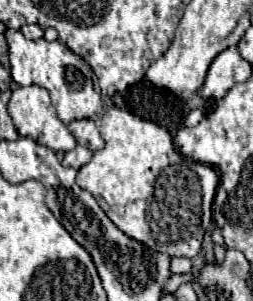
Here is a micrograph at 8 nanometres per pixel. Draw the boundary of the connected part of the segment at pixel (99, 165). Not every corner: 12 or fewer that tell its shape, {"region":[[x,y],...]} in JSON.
{"region":[[119,108],[77,184],[127,236],[197,256],[217,170]]}

